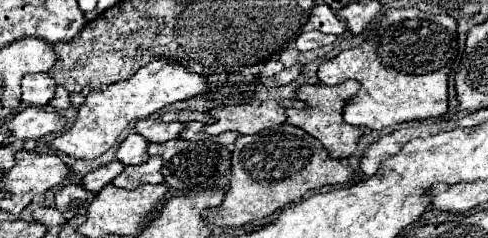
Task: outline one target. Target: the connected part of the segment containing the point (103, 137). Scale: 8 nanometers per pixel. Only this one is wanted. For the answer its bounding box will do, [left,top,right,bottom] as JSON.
[47,61,207,159]

